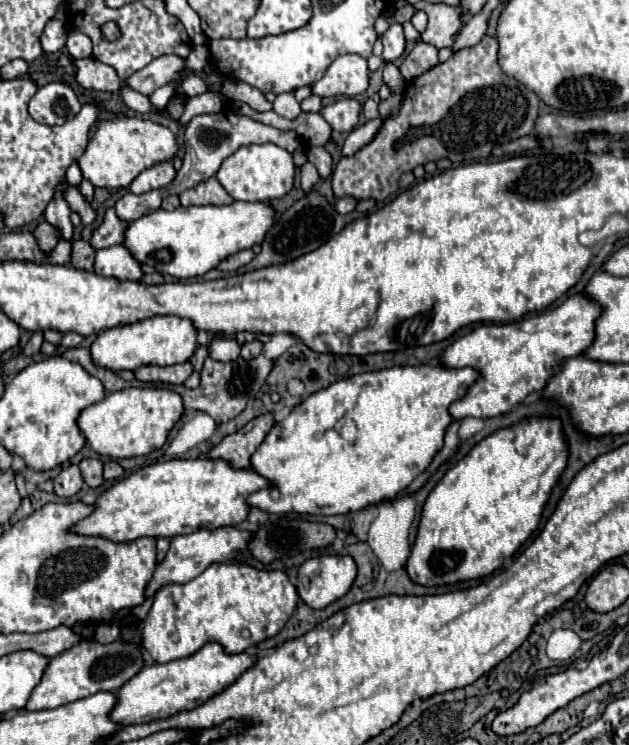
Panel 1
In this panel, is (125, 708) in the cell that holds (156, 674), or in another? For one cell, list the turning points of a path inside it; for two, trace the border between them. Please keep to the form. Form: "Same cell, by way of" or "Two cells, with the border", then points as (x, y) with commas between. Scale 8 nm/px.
Same cell, by way of (135, 687)

